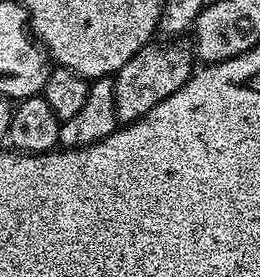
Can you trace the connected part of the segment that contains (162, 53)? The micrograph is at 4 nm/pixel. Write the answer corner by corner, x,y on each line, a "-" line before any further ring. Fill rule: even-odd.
150,41
112,76
115,85
115,113
118,124
133,123
142,119
159,101
167,101
171,93
178,91
186,81
193,76
195,70
195,56
188,46
181,41
169,41
164,47
158,41

